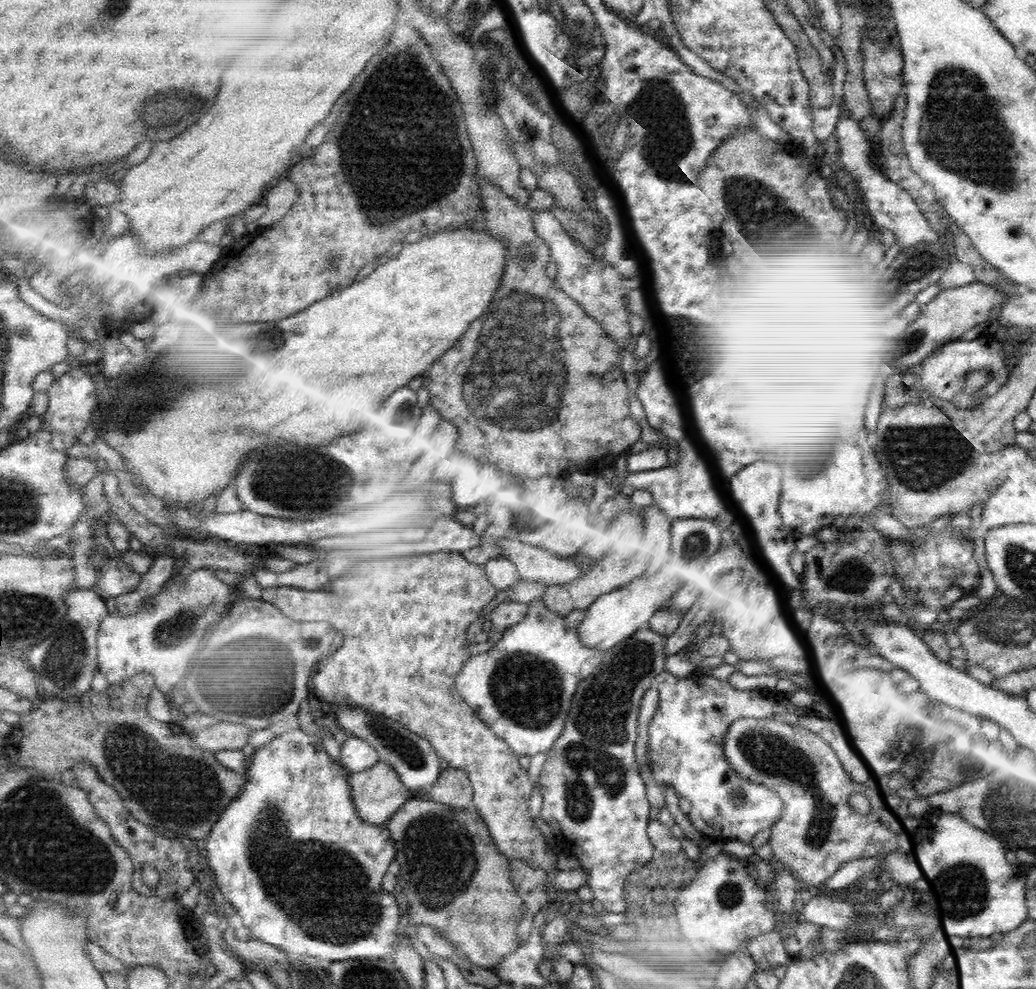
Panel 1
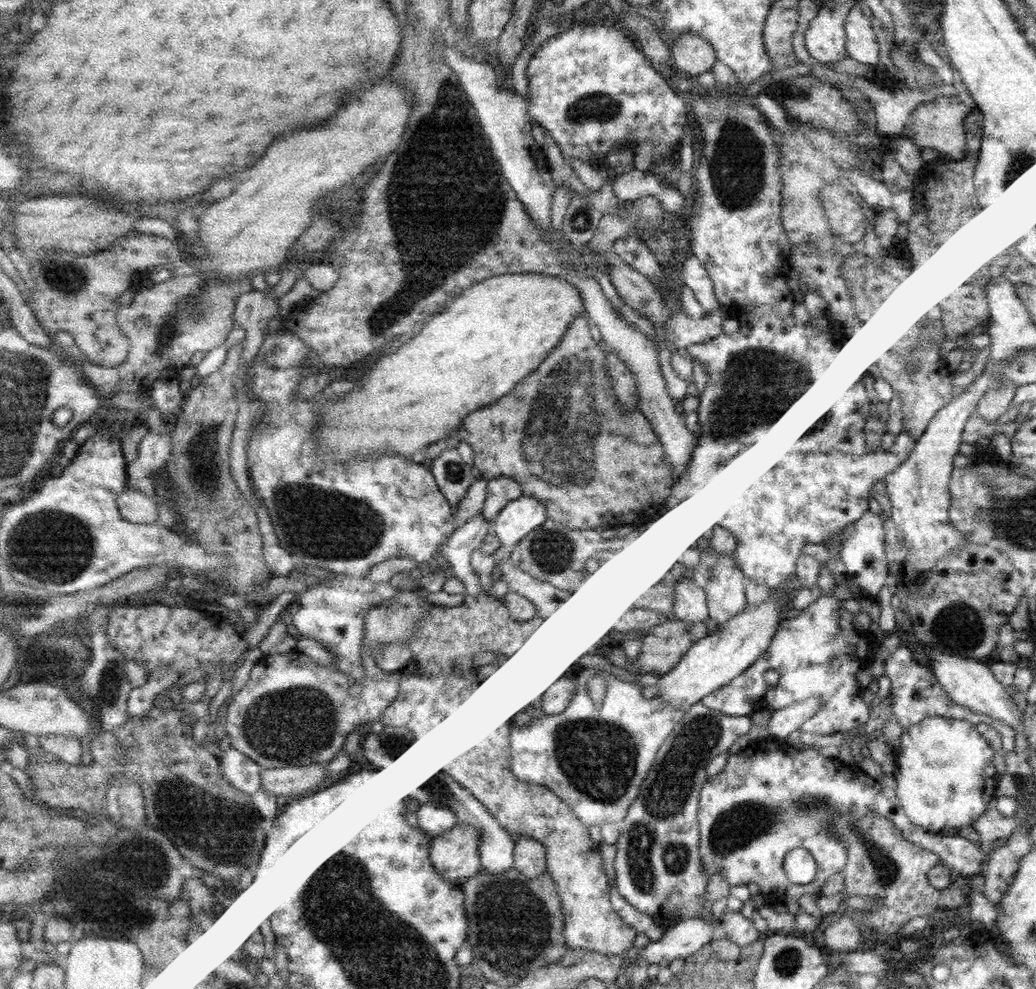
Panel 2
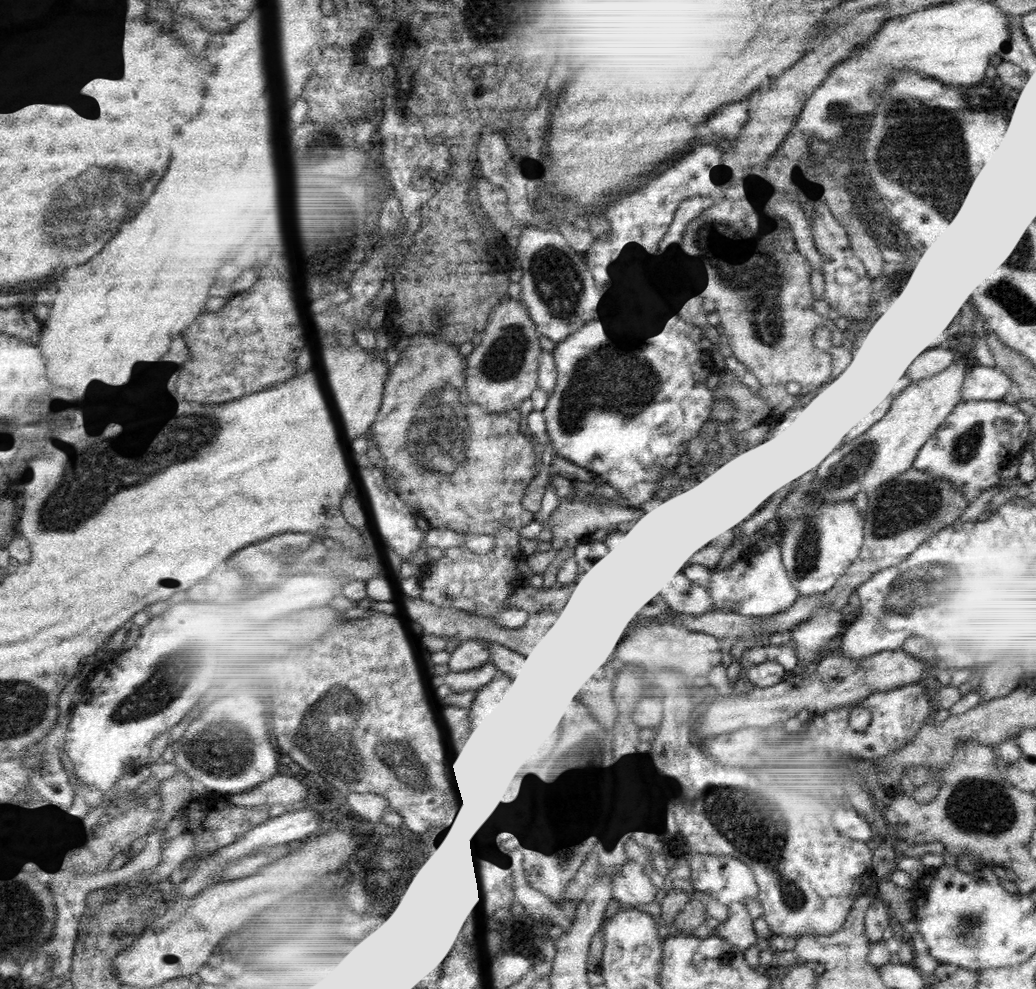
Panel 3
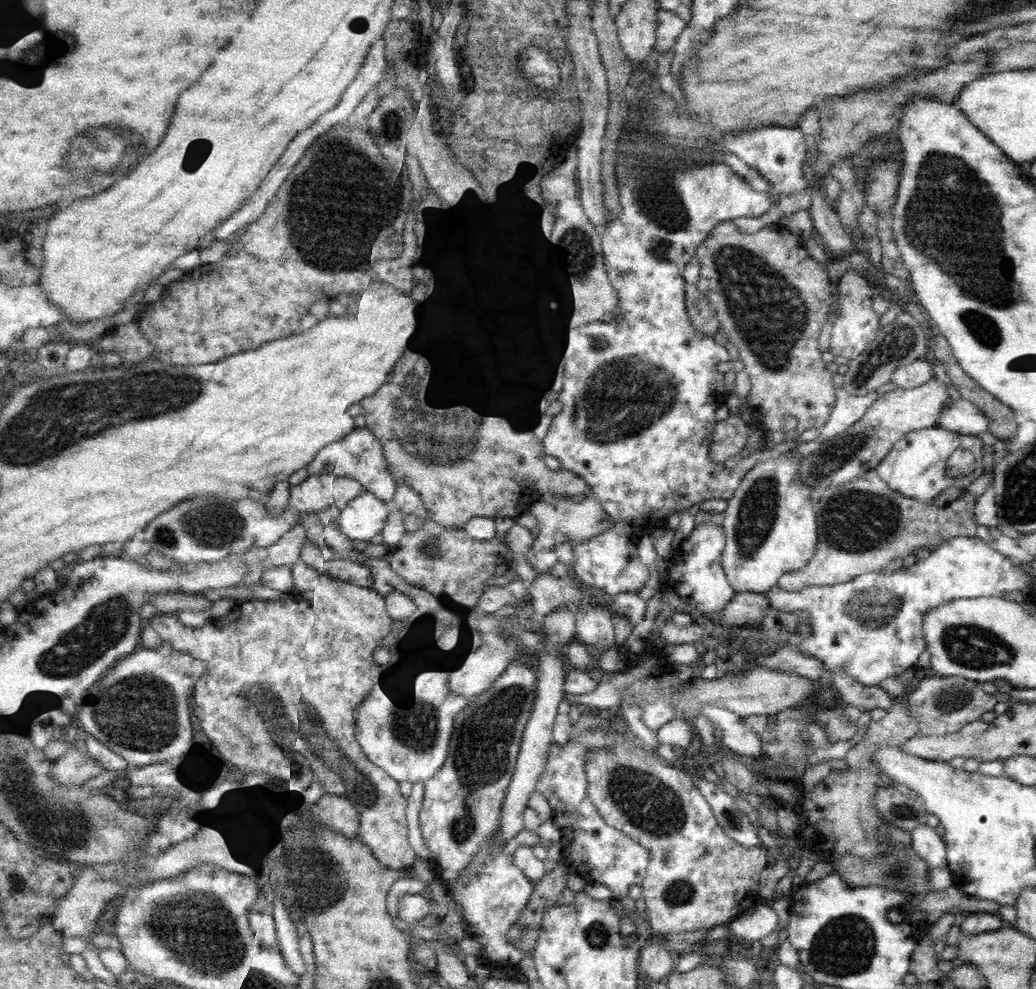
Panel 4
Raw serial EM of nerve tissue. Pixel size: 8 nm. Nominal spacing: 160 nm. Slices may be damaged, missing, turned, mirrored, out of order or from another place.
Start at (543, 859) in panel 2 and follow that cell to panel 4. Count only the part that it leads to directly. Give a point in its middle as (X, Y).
(340, 815)

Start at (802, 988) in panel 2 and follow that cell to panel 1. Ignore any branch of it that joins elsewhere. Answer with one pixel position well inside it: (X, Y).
(723, 910)

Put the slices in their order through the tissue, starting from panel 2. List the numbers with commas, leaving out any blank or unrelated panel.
2, 1, 4, 3

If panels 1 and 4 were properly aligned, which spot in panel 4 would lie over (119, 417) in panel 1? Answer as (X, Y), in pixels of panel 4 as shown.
(29, 439)

